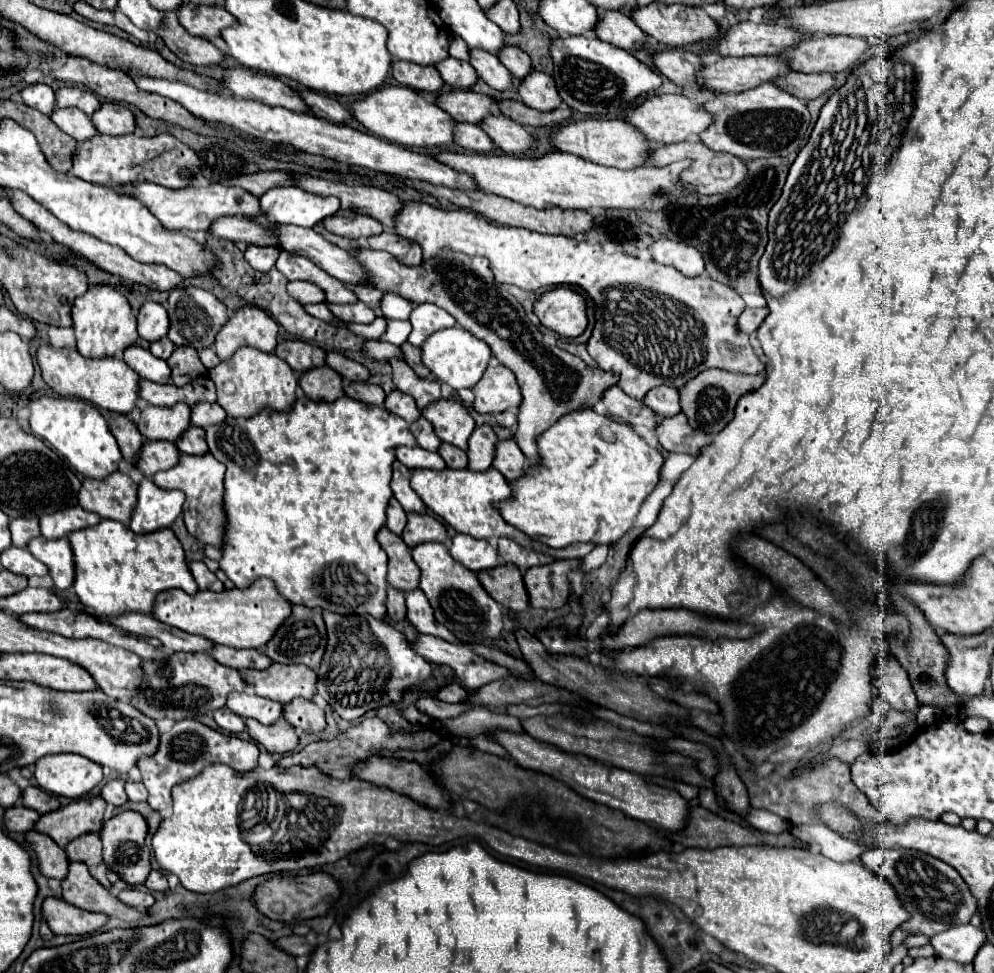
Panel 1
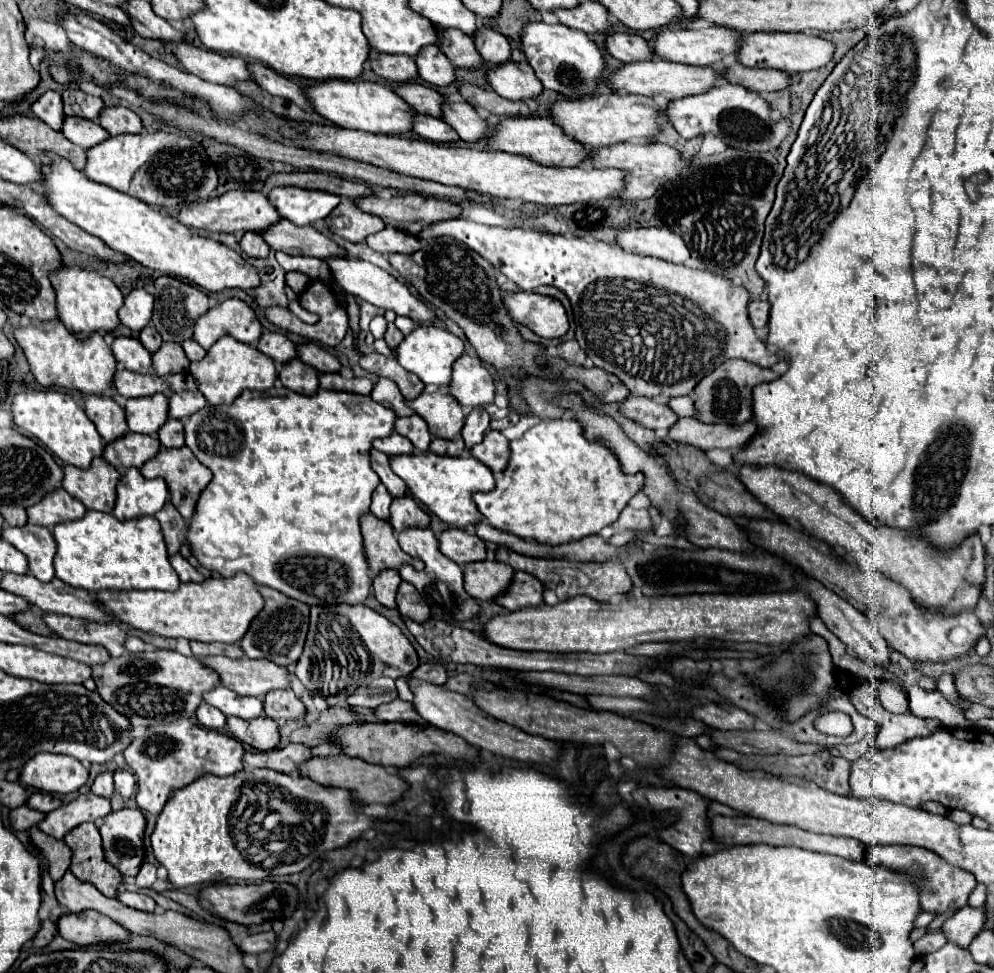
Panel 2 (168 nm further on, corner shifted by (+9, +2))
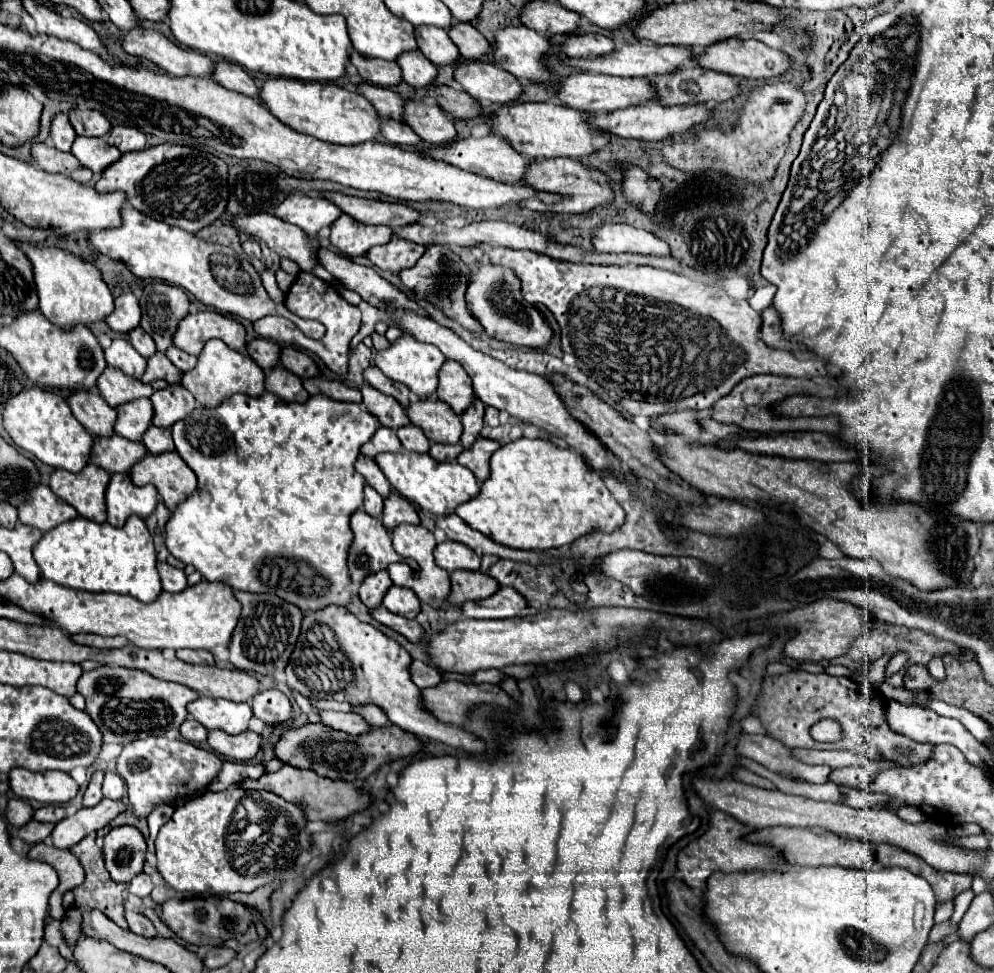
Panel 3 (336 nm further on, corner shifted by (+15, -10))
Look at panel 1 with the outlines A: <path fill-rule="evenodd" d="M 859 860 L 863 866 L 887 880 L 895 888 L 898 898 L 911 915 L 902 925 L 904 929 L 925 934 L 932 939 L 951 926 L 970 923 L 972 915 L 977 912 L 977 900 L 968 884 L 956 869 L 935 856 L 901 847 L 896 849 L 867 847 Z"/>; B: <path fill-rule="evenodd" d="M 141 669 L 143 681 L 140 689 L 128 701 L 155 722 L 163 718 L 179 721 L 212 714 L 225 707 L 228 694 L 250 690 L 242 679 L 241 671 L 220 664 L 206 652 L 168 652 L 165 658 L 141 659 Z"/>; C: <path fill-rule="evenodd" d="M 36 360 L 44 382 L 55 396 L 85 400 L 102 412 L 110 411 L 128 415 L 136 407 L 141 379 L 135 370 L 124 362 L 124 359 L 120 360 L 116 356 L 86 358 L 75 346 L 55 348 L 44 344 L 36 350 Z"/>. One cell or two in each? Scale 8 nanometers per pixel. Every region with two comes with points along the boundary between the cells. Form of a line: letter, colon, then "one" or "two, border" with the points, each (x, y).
A: one
B: one
C: one

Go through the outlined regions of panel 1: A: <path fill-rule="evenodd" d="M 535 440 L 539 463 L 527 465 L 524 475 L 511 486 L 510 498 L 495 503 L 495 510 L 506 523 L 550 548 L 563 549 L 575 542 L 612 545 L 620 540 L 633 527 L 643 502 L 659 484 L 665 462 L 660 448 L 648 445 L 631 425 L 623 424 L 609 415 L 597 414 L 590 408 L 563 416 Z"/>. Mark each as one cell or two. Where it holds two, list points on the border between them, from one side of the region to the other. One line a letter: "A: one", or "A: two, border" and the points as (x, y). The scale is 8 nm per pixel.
A: one

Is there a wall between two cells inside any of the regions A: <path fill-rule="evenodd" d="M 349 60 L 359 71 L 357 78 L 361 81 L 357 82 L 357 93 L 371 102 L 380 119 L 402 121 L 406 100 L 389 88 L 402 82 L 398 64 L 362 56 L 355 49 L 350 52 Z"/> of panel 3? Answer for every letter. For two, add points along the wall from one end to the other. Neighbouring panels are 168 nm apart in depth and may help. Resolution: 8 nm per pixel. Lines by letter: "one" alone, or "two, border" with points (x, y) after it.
A: two, border (361, 81), (375, 85), (388, 87)

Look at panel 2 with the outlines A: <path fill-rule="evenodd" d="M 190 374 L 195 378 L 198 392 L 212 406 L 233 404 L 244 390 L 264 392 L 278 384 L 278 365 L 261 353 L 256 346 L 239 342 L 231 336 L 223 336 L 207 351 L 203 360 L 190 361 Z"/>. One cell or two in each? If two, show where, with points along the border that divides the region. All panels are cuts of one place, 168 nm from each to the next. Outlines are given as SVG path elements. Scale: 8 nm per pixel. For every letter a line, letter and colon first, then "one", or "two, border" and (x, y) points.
A: one

